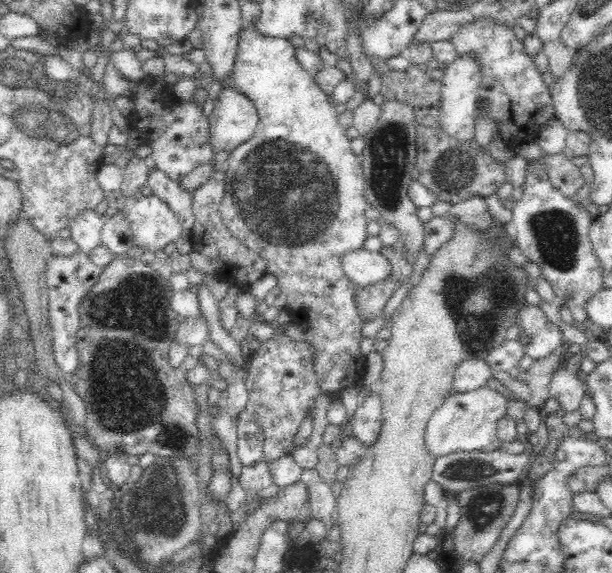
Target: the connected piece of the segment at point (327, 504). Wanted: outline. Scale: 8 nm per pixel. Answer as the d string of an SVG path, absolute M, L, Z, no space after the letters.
M315 468L302 469L298 480L308 489L309 507L318 520L324 522L326 528L336 519L336 500L332 494L331 485Z

